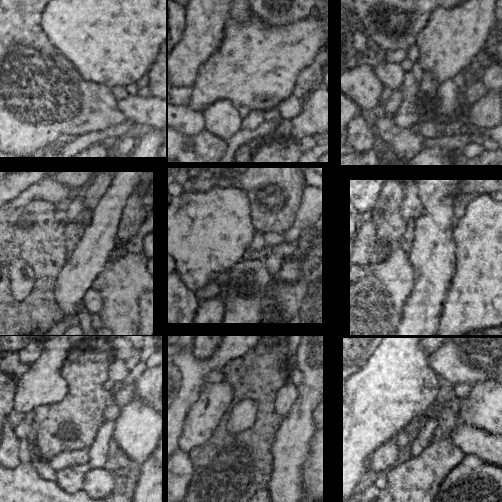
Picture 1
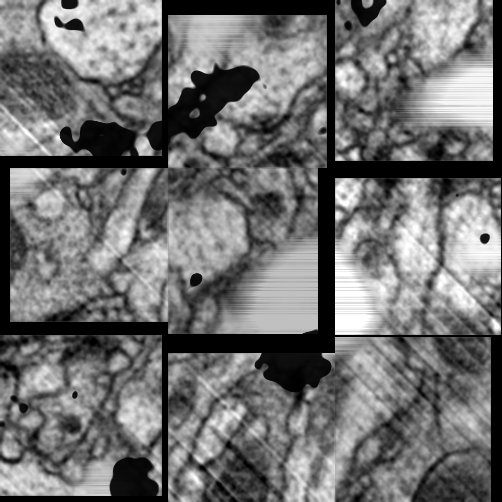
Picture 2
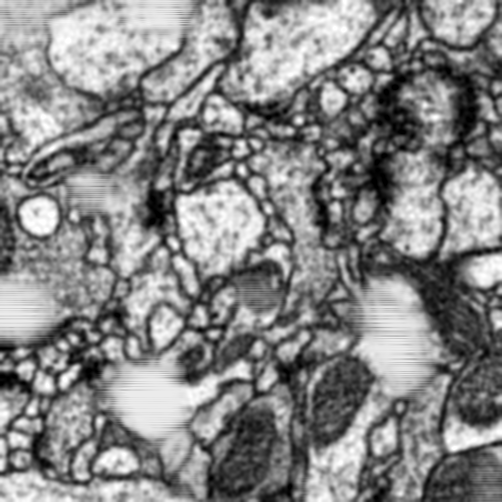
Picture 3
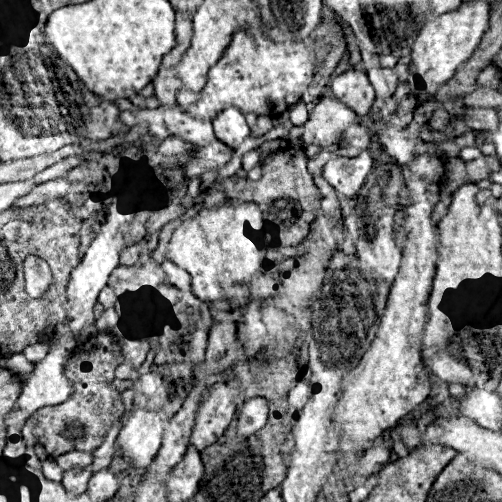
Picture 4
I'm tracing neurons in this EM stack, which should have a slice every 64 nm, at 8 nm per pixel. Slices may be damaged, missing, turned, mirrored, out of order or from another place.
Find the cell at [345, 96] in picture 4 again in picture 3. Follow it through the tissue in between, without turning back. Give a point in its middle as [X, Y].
[355, 79]

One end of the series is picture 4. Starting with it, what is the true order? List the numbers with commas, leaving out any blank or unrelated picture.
4, 1, 2, 3

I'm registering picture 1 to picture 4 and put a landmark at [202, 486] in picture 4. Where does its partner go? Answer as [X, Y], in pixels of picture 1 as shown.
[190, 487]

